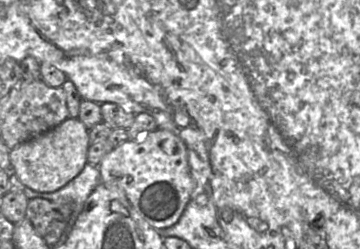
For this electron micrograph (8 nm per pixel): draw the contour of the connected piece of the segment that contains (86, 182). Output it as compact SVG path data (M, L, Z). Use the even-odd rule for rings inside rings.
M88 162L78 176L66 186L55 192L42 193L26 188L24 194L27 198L42 198L51 202L74 201L75 209L71 215L68 225L74 225L92 191L102 182L97 166Z

